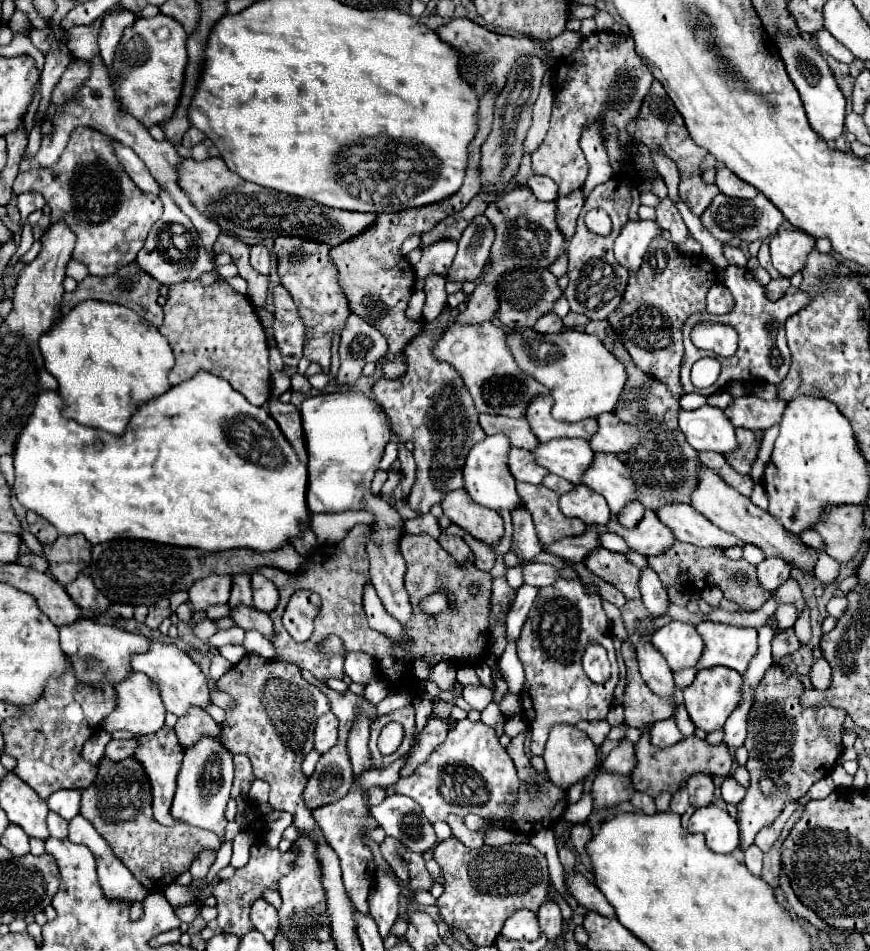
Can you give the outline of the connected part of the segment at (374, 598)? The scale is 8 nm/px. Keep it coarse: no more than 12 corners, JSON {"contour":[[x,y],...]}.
{"contour":[[365,586],[363,606],[369,626],[395,640],[401,624],[387,614],[375,588]]}

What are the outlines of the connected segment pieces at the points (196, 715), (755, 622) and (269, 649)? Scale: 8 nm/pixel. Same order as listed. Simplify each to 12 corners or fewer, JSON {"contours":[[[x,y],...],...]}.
{"contours":[[[191,712],[175,726],[185,750],[201,736],[221,738],[219,726],[207,712]],[[770,598],[755,612],[715,610],[709,620],[761,628],[780,604]],[[255,630],[245,634],[245,650],[263,658],[277,658],[273,644]]]}

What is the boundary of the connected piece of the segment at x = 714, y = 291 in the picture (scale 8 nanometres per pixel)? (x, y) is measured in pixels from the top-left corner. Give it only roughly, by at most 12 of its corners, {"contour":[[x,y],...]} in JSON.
{"contour":[[723,284],[707,294],[707,312],[727,314],[733,296]]}

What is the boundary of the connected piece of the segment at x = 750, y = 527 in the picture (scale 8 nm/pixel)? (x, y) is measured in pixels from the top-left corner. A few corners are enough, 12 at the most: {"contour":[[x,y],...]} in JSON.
{"contour":[[701,466],[691,506],[721,530],[813,574],[817,552]]}

